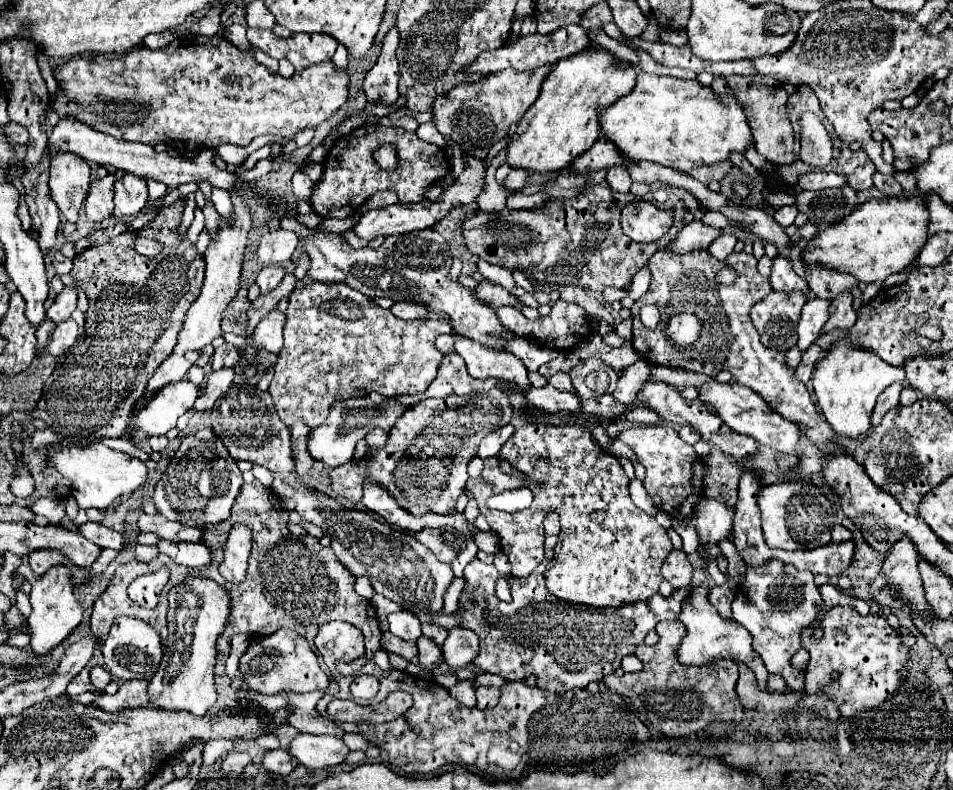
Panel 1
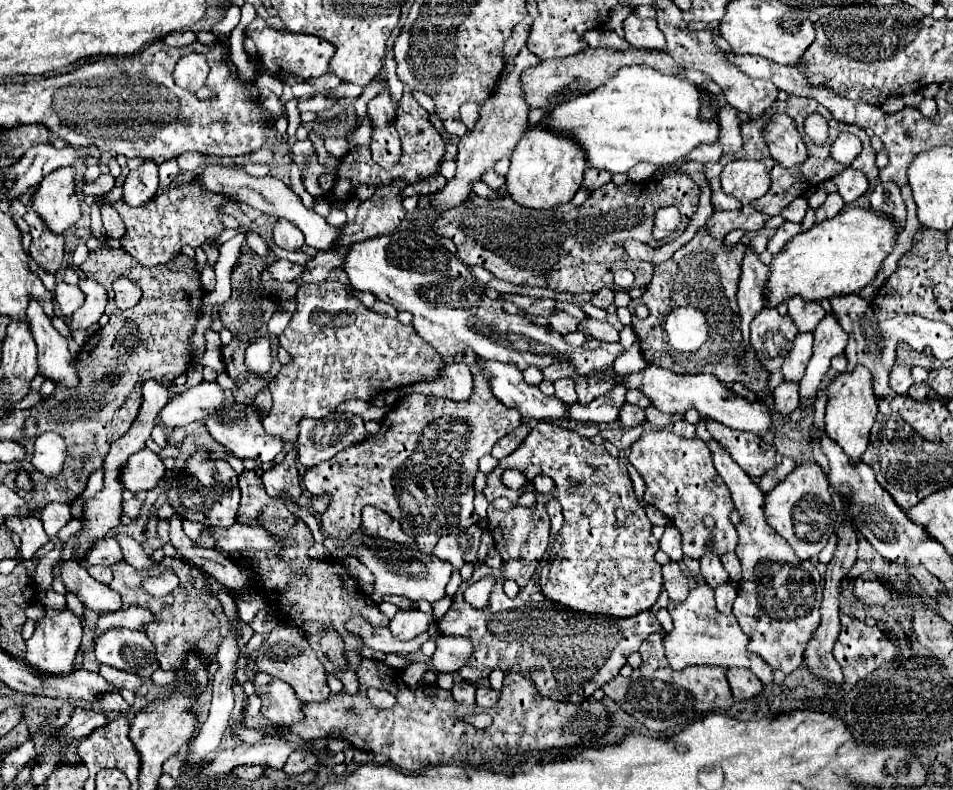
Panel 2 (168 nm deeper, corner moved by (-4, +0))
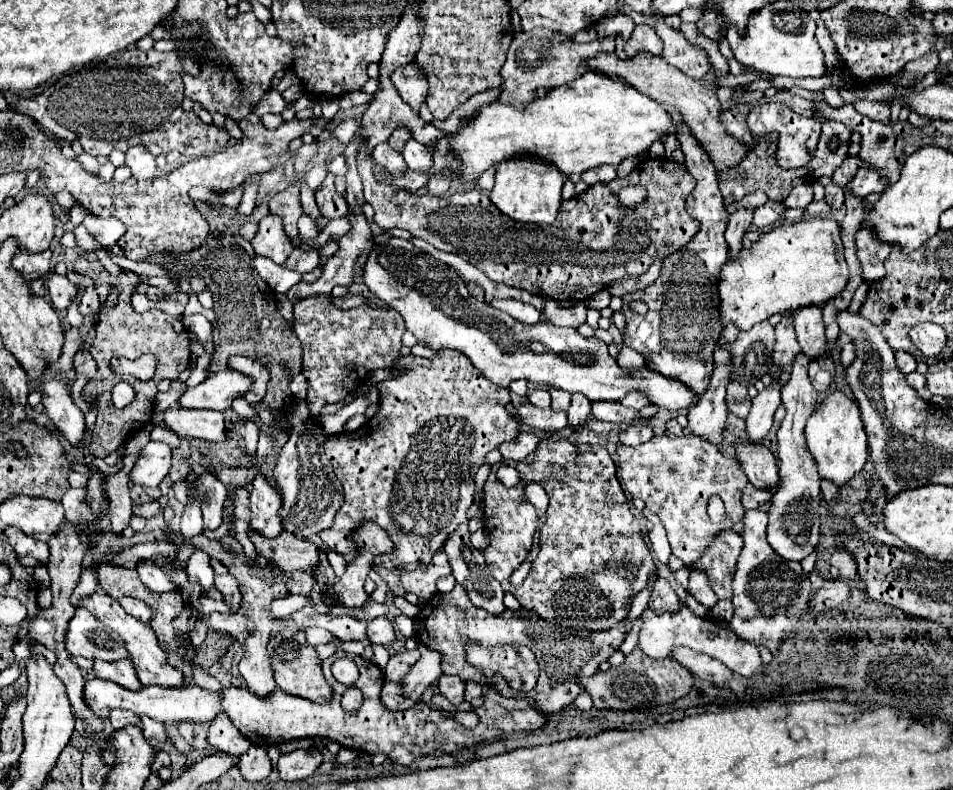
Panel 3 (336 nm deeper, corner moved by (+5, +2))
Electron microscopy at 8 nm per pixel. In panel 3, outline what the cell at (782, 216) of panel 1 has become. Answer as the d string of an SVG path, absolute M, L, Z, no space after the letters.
M801 184L801 186L795 186L791 190L791 194L783 200L783 206L787 206L787 208L805 208L811 200L813 200L811 184Z

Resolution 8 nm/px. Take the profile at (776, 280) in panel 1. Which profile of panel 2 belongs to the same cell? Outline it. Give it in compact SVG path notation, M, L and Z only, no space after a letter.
M800 296L788 300L788 314L800 332L812 332L816 324L826 316L824 308L818 302L806 302Z

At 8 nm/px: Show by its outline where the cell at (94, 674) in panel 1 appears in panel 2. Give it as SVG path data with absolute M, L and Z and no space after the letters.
M100 666L100 676L106 678L112 686L124 688L124 690L132 690L132 692L136 692L142 686L142 678L140 676L130 674L130 672L120 672L120 670L112 668L112 666Z

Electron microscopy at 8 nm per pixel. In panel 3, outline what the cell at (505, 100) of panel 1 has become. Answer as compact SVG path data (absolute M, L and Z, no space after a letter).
M599 52L587 62L587 66L609 74L619 74L621 78L631 82L631 86L641 90L645 96L663 104L665 110L669 110L671 114L677 112L681 122L689 126L691 134L703 144L717 170L735 166L745 156L747 148L743 144L735 144L735 140L723 130L723 124L719 122L719 100L715 96L713 84L707 84L705 80L693 80L675 66L667 64L663 58L653 56L649 52L639 52L631 60L621 60L615 52Z

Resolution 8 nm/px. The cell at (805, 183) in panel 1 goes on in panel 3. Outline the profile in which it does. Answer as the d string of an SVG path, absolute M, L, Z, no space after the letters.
M859 168L857 174L847 182L847 192L859 198L865 198L871 192L883 192L887 188L887 182L883 182L883 176L873 168Z

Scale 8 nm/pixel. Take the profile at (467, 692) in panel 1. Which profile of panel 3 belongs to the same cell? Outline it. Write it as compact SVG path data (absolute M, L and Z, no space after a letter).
M443 674L437 680L437 688L439 692L451 702L451 704L461 704L463 702L463 692L465 692L465 682L459 676L447 676Z

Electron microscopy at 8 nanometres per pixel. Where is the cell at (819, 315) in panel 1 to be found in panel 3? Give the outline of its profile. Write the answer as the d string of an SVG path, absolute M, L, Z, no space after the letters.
M771 378L771 384L765 386L751 402L753 408L747 416L747 436L751 442L761 442L773 424L773 414L781 404L781 378Z

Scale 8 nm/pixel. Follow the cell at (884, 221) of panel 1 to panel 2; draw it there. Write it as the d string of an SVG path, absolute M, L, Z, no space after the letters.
M850 206L830 220L824 220L810 230L796 234L768 264L770 278L766 282L766 304L778 306L792 296L802 296L810 302L830 300L832 296L858 294L878 274L882 260L892 252L896 226L878 212Z

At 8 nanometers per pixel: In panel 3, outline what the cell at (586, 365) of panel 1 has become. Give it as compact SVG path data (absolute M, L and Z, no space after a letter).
M573 394L571 406L569 406L569 410L567 410L569 424L571 424L575 430L579 430L579 428L585 424L585 420L589 418L589 412L591 412L591 402L589 402L589 398L585 398L583 394Z

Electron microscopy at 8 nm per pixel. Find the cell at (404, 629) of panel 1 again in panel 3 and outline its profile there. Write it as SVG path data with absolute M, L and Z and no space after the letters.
M379 616L379 618L373 618L369 624L367 624L367 636L371 642L375 644L383 644L383 646L389 646L397 632L395 632L395 624L391 618L387 616Z

